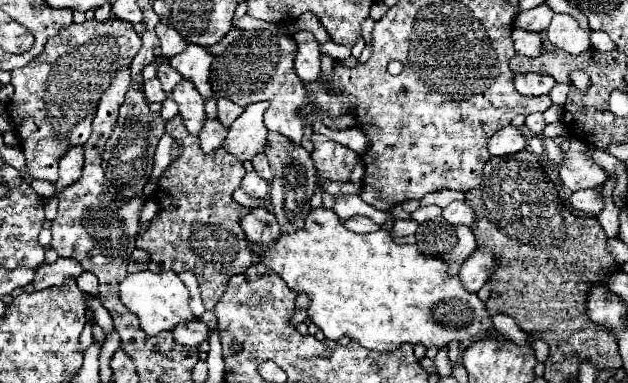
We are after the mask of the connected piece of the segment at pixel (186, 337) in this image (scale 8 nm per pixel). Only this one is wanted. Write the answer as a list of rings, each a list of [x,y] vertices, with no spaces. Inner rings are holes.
[[[191,321],[191,323],[179,323],[173,329],[173,337],[177,343],[181,345],[189,345],[189,347],[199,347],[203,341],[207,341],[209,337],[209,327],[201,321]]]

